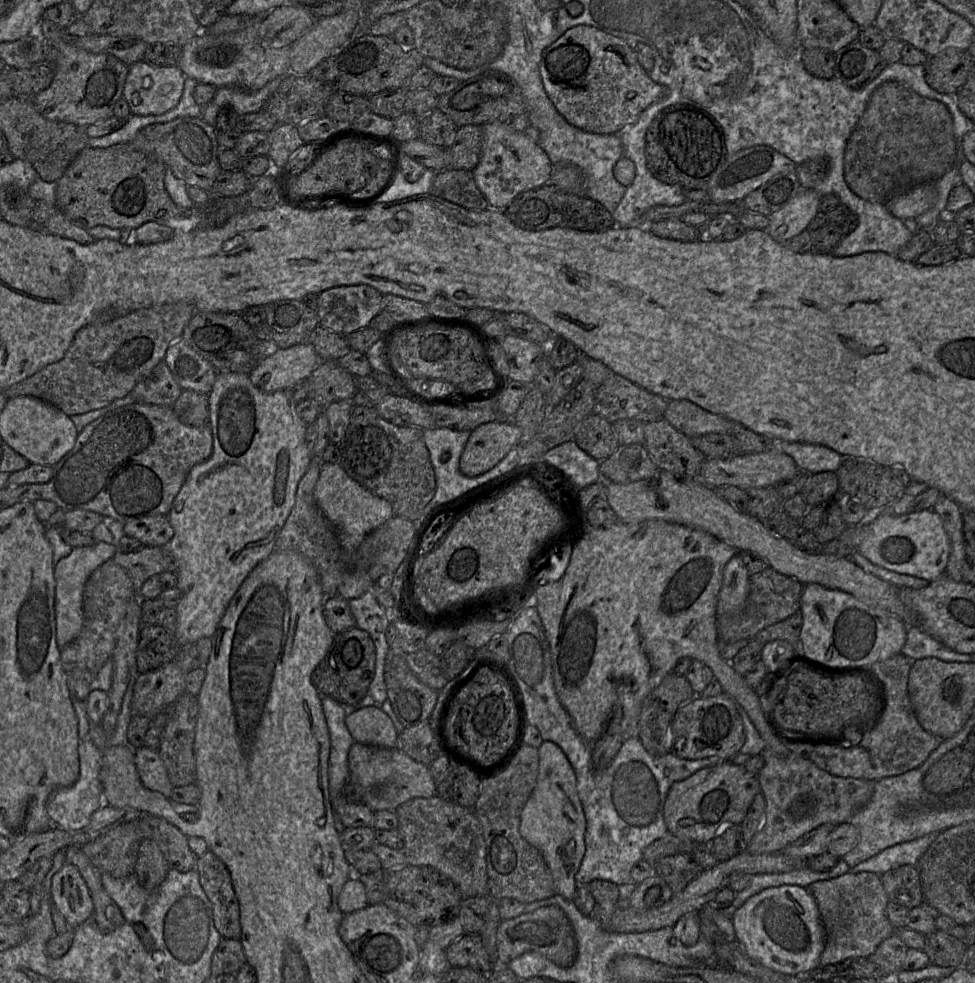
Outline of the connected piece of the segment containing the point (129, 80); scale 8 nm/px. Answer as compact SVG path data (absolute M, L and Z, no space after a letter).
M137 62L129 66L122 98L127 101L131 115L162 115L178 105L186 78L178 66L160 67Z

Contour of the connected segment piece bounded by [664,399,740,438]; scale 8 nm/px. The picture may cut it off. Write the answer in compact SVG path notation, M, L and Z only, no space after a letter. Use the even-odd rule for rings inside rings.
M685 399L668 401L664 418L689 438L709 433L732 434L734 425L740 424Z

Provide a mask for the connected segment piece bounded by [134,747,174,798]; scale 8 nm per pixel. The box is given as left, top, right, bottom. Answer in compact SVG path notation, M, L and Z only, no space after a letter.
M147 747L135 749L135 762L142 784L149 790L170 798L173 785L158 750Z

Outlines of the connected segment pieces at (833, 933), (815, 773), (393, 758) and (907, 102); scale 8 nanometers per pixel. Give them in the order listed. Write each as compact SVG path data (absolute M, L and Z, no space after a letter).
M873 872L846 873L805 887L817 902L824 927L824 949L819 966L842 963L849 958L868 958L896 930L887 917L889 897L881 876Z
M765 748L760 755L764 758L764 765L757 774L757 779L766 806L763 822L744 850L751 854L782 852L788 844L822 824L839 825L848 822L856 812L870 801L877 781L831 775L820 769L811 760L804 759L794 752L786 757L780 757Z
M354 742L349 751L349 771L351 781L361 790L364 803L373 811L396 811L398 806L411 799L430 798L437 794L437 784L432 777L429 766L413 760L398 748L384 748Z
M885 82L871 95L853 129L844 154L844 180L858 197L885 203L890 197L926 183L935 183L949 172L956 158L952 116L941 102L922 97L897 82Z

